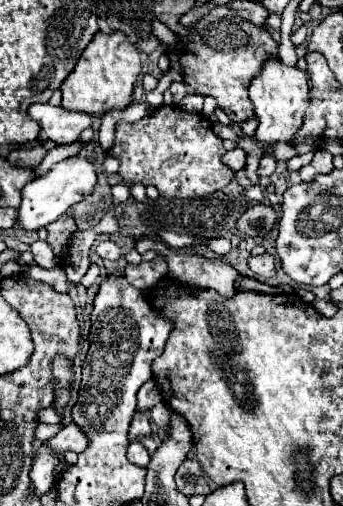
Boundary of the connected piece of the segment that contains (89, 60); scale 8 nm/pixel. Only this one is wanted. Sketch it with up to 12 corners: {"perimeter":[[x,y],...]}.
{"perimeter":[[97,32],[61,84],[63,108],[103,116],[141,74],[123,32]]}

